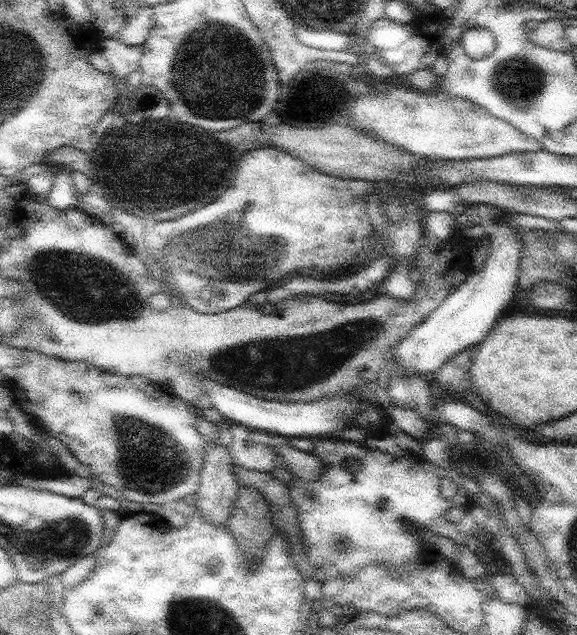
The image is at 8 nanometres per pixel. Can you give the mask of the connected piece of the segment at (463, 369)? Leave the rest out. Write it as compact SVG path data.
M477 345L473 347L467 347L465 351L453 355L447 363L441 365L441 369L437 371L435 375L435 381L439 383L439 387L443 387L447 393L453 393L453 395L461 395L463 399L467 399L473 407L483 407L479 405L479 397L475 395L475 391L471 389L471 383L469 383L469 369L471 369L471 359L477 351Z

